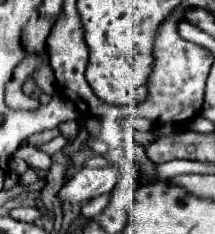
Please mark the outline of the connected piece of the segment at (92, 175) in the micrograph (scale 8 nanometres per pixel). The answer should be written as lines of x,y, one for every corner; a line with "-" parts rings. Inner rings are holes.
107,165
107,167
99,167
99,169
83,167
71,181
67,181
67,185
61,189
59,197
65,203
89,201
93,197
109,193
115,187
115,183
119,181
119,175
121,173
115,165

